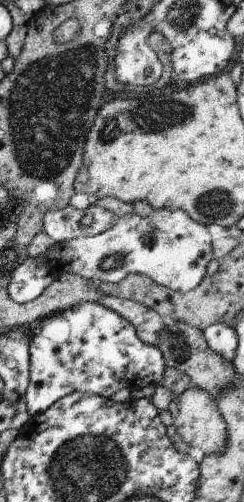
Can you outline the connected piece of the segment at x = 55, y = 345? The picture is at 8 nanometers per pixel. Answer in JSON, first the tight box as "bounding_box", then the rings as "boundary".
{"bounding_box":[23,301,168,416],"boundary":[[[85,301],[79,305],[60,310],[54,315],[43,318],[41,325],[35,327],[30,339],[30,382],[23,399],[25,410],[29,416],[47,411],[59,399],[73,392],[88,393],[110,398],[113,393],[121,389],[144,388],[159,386],[168,366],[164,353],[157,346],[149,345],[137,335],[136,327],[129,323],[123,315],[103,307],[96,301]]]}

